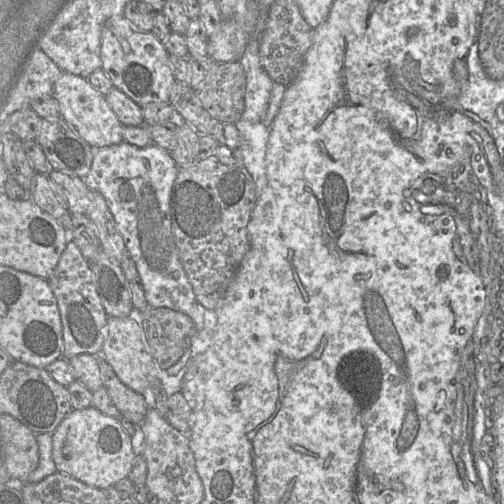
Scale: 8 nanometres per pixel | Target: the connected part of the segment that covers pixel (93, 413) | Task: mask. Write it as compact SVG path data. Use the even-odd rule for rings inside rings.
M94 406L72 409L53 432L53 459L56 468L82 483L99 489L113 487L117 482L128 478L135 459L131 436L124 430L116 417L102 413Z

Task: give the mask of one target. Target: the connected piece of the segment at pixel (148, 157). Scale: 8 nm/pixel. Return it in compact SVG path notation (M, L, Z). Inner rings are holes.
M128 142L93 148L90 170L91 188L106 200L128 255L136 264L145 297L151 307L167 307L187 314L196 325L191 356L205 352L214 337L218 316L205 308L195 296L184 271L171 226L171 193L179 168L170 152L151 144L139 148Z

